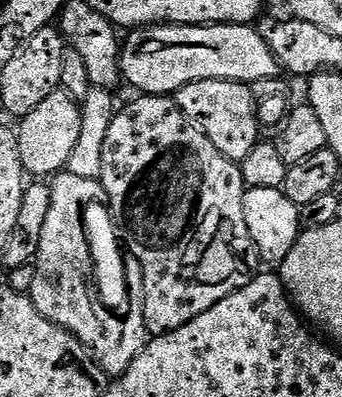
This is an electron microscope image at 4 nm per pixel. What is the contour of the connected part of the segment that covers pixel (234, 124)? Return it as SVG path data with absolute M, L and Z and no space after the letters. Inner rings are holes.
M204 79L196 83L188 83L176 95L180 111L193 121L195 127L204 131L208 139L229 161L240 163L252 147L256 147L260 140L260 130L256 119L256 103L254 90L249 85L241 85L239 81L225 81L224 79Z

